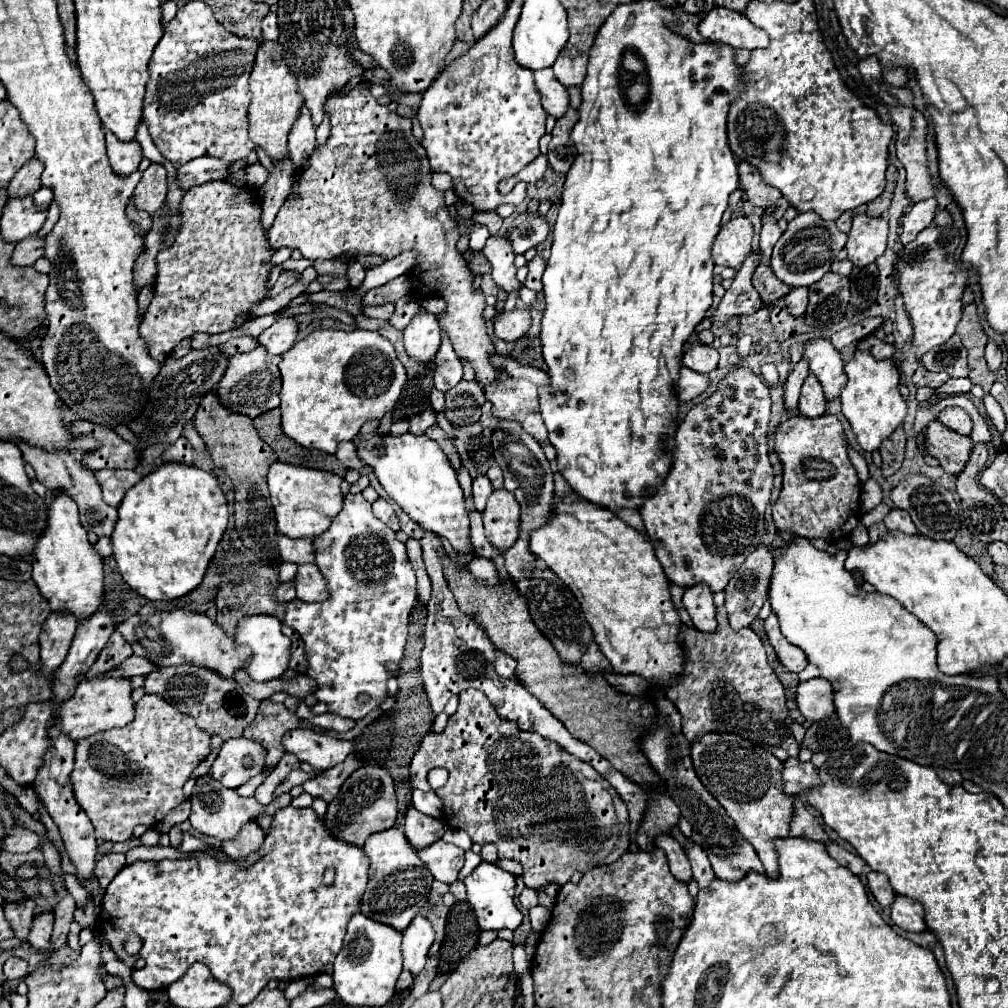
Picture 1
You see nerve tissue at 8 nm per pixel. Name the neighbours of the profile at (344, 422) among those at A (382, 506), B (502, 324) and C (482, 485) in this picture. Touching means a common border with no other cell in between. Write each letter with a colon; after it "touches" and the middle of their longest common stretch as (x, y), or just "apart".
A: apart
B: apart
C: apart

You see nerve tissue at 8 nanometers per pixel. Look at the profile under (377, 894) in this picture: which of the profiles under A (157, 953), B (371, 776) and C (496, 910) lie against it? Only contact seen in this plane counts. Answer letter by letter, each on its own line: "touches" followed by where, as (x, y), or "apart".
A: touches (367, 877)
B: touches (376, 832)
C: apart

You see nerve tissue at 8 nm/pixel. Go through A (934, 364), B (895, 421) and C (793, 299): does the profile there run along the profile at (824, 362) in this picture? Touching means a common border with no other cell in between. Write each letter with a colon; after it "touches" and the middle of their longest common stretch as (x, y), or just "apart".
A: apart
B: touches (845, 381)
C: apart

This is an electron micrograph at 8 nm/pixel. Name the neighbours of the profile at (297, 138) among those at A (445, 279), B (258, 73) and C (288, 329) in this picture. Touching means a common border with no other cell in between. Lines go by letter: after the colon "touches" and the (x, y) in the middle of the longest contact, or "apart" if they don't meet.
A: touches (307, 159)
B: touches (291, 129)
C: apart

